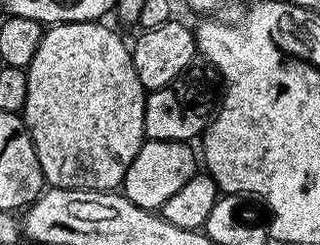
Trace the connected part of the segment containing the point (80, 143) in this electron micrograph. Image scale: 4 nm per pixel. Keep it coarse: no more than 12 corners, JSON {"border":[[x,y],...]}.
{"border":[[101,21],[55,23],[23,112],[49,187],[113,191],[145,86]]}

